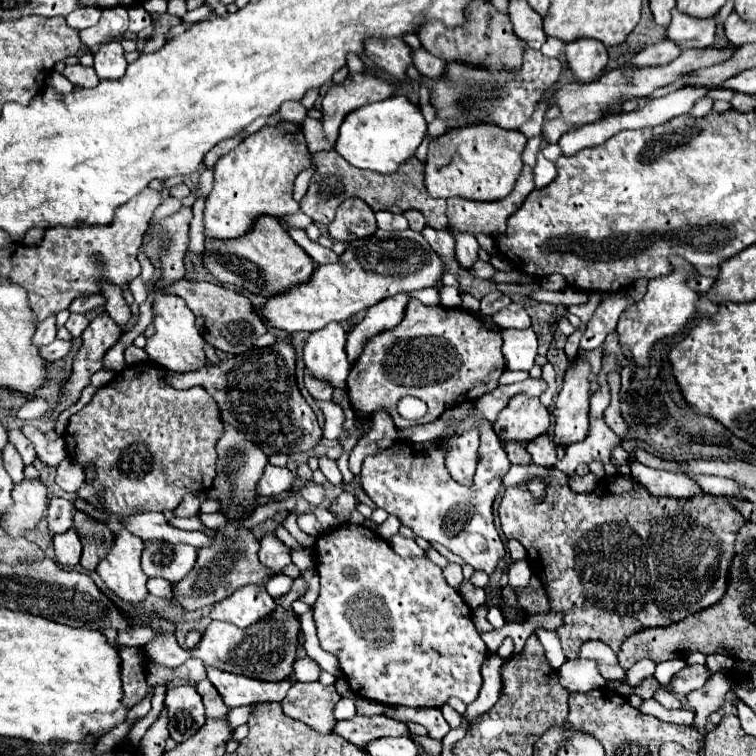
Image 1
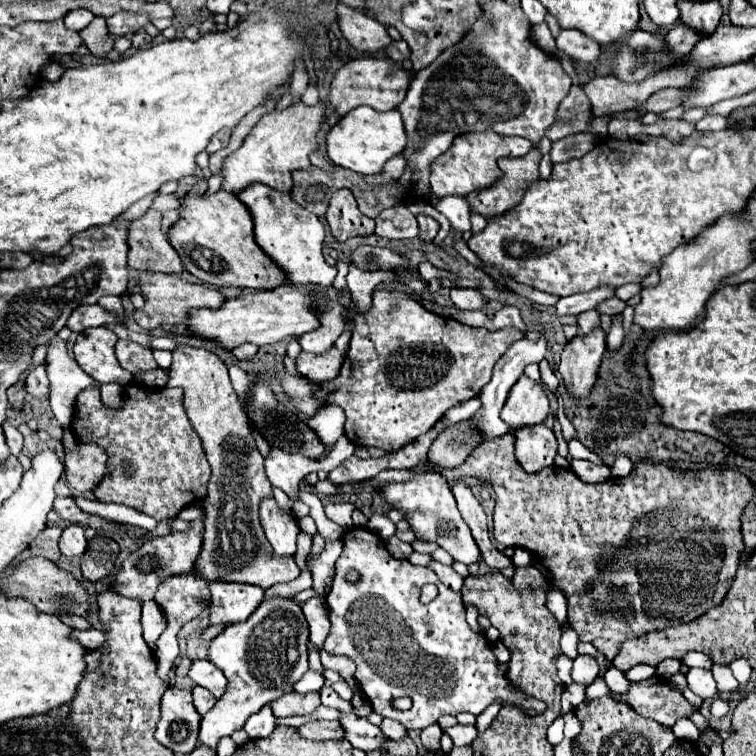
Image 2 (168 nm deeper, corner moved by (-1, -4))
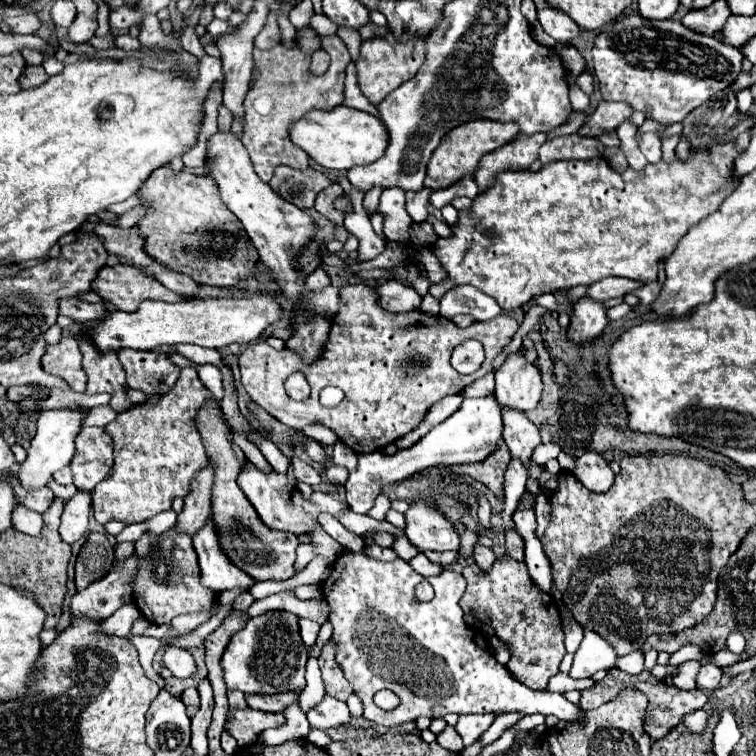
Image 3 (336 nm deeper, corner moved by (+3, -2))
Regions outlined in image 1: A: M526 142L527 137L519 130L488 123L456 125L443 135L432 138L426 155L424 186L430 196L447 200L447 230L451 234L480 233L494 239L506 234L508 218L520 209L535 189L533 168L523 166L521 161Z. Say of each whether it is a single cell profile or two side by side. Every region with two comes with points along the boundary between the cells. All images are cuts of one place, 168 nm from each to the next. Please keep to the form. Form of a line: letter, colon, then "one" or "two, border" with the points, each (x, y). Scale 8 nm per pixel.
A: two, border (523, 166), (511, 191), (498, 200), (480, 202), (459, 196), (451, 196), (447, 200)

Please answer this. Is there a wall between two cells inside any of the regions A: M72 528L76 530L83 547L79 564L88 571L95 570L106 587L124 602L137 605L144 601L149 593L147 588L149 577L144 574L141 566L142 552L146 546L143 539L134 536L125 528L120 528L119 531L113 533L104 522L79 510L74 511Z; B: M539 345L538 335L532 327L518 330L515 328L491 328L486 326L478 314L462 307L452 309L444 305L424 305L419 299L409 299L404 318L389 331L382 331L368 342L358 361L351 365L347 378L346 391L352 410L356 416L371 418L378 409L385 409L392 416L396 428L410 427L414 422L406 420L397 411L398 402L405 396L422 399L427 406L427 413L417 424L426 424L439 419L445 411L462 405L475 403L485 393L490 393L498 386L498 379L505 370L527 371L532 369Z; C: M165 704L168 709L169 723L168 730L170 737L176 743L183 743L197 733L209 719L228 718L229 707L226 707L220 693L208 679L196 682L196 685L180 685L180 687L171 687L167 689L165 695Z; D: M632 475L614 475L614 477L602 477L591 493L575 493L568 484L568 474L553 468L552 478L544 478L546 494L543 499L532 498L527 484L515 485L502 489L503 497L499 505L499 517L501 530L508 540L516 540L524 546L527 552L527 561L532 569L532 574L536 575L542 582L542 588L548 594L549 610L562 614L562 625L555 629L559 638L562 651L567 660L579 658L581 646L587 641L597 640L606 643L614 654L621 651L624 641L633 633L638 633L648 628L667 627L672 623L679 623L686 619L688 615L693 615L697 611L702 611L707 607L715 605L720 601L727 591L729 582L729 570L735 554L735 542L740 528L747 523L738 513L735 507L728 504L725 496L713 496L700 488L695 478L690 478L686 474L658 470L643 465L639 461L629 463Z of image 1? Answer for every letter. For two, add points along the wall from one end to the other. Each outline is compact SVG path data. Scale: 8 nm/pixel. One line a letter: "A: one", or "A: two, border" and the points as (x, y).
A: two, border (114, 533), (110, 548), (97, 563), (95, 570)
B: two, border (500, 329), (502, 333), (502, 357), (506, 367)
C: two, border (195, 686), (194, 688), (201, 697), (204, 713), (207, 717)
D: two, border (630, 477), (656, 496), (687, 498), (692, 495), (702, 496), (708, 494)

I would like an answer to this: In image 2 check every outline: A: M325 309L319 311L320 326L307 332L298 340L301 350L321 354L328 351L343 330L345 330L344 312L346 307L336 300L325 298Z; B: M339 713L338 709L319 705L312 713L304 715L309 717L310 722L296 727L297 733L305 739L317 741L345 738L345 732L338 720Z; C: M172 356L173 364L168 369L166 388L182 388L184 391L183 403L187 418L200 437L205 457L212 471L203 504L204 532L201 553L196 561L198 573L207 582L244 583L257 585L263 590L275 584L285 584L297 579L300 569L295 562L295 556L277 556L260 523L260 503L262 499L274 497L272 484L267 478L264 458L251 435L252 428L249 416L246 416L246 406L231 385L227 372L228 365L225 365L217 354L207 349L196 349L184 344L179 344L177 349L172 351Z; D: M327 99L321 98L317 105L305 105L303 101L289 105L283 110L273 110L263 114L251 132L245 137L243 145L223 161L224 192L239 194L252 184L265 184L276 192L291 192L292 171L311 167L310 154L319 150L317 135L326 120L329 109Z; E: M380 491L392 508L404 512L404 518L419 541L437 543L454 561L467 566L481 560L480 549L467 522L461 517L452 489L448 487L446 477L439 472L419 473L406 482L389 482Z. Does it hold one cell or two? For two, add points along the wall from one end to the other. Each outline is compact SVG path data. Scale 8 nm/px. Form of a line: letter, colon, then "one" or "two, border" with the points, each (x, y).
A: one
B: two, border (337, 720), (318, 719), (310, 722)
C: one
D: one
E: one

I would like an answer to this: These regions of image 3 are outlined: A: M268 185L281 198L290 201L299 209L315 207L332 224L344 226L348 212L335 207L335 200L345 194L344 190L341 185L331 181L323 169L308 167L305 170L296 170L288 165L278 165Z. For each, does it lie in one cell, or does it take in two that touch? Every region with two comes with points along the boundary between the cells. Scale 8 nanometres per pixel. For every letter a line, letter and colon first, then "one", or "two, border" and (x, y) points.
A: two, border (334, 182), (323, 188), (316, 195), (313, 203), (314, 206)

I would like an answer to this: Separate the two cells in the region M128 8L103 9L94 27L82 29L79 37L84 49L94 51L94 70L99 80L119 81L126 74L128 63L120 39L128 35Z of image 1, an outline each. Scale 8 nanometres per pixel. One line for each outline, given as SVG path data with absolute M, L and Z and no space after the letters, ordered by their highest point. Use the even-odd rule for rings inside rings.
M120 6L103 9L97 25L79 32L82 46L88 51L94 51L99 45L126 37L129 31L128 22L128 8Z
M120 39L94 49L94 70L99 80L119 81L126 74L128 63Z

